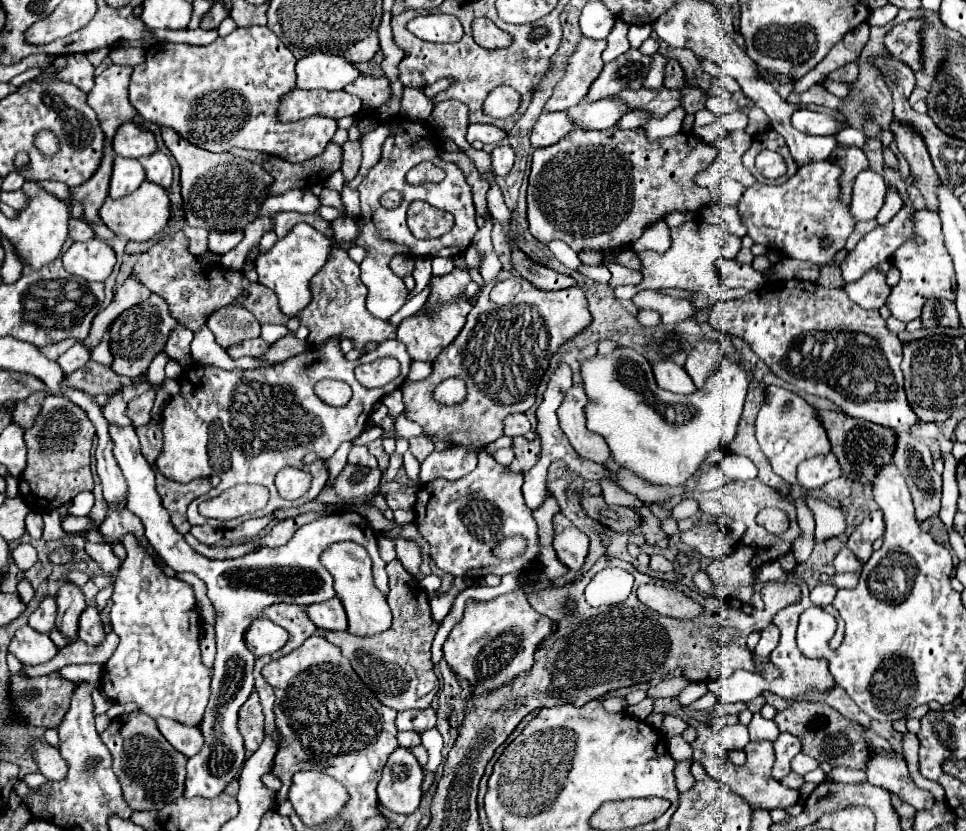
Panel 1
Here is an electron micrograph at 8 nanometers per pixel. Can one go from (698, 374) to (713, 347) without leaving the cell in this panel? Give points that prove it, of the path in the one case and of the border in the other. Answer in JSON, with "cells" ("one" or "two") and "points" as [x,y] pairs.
{"cells":"one","points":[[709,361]]}

